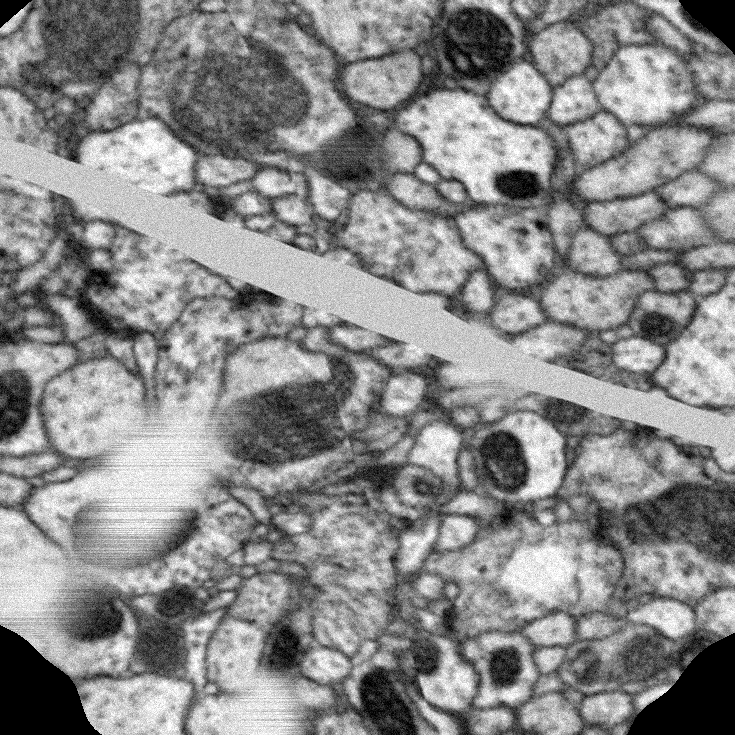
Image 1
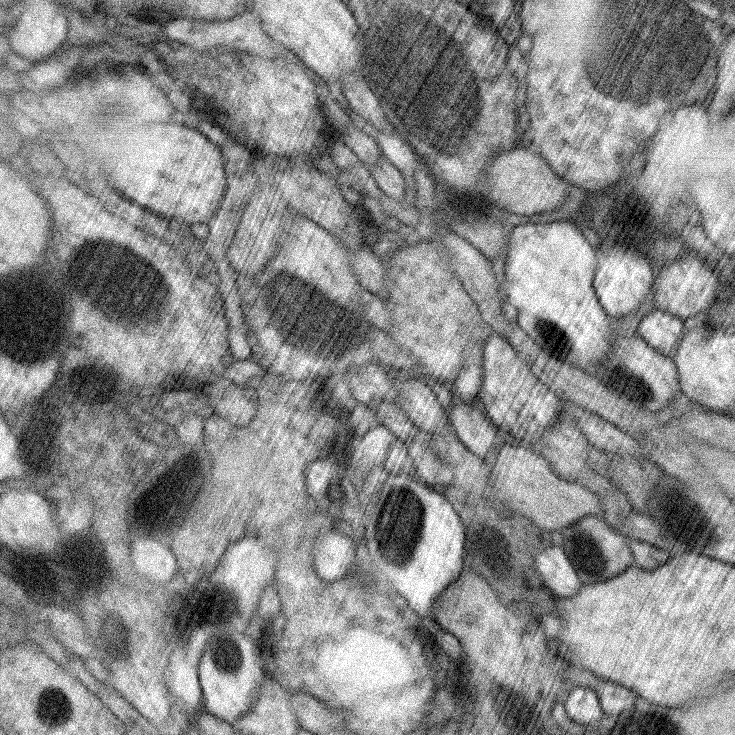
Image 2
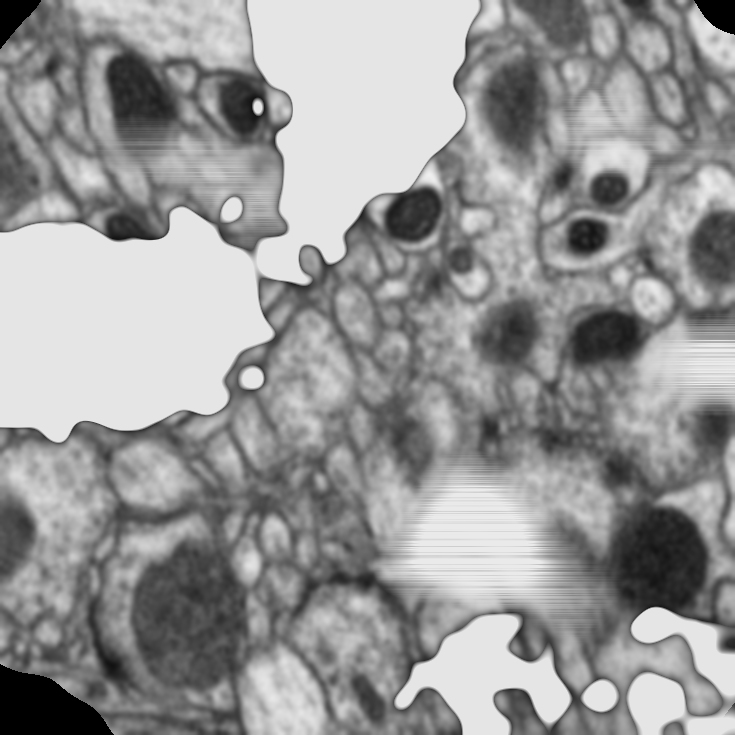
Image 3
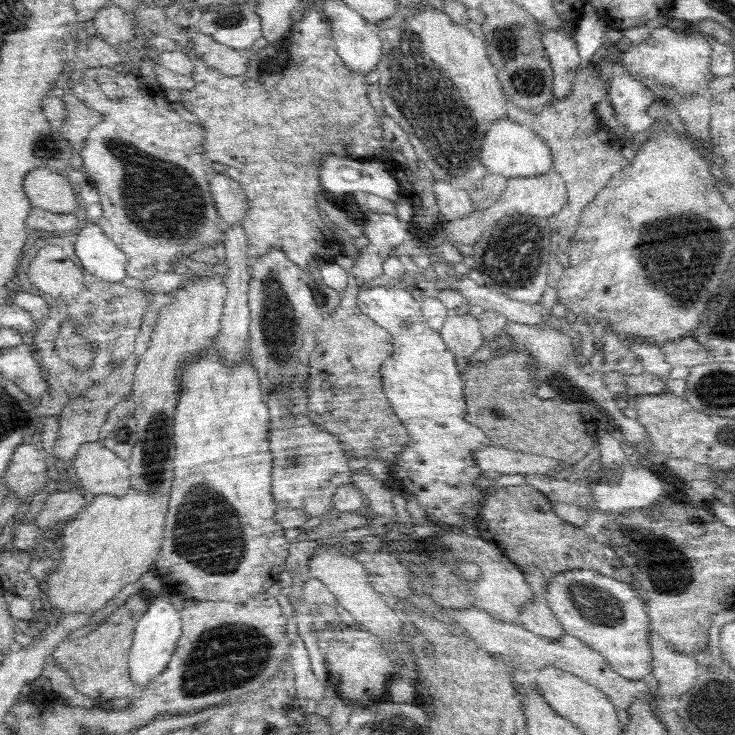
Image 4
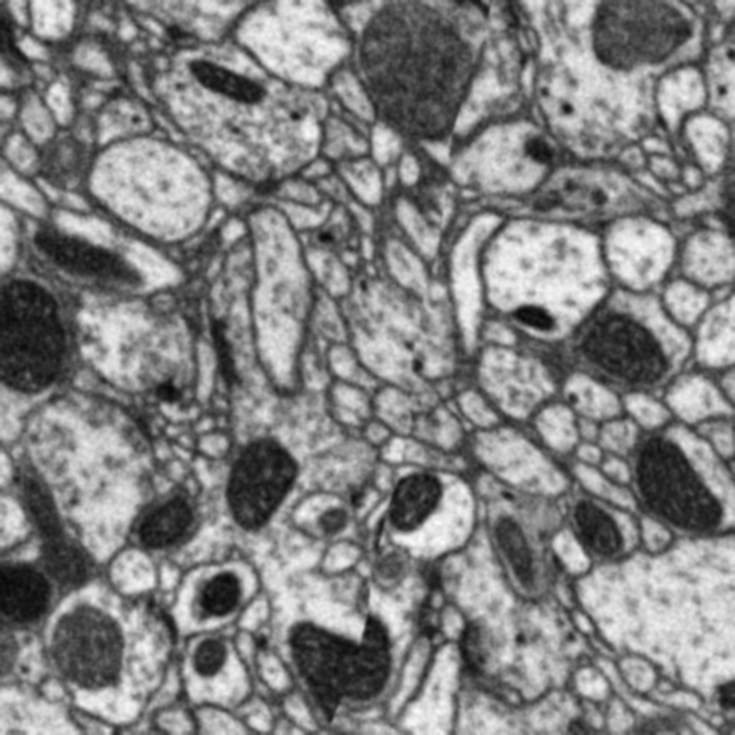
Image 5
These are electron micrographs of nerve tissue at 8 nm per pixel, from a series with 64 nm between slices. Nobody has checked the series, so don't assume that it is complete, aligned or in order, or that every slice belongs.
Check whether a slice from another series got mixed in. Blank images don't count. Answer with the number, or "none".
4

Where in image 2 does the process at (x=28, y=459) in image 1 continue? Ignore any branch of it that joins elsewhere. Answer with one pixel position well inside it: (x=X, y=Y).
(x=68, y=151)

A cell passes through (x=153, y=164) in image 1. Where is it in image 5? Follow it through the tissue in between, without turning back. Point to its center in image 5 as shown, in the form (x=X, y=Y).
(x=298, y=37)

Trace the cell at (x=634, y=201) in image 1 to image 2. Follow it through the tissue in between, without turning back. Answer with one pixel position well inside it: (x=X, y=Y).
(x=610, y=439)

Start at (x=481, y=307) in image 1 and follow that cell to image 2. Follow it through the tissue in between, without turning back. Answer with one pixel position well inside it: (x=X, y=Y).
(x=468, y=383)

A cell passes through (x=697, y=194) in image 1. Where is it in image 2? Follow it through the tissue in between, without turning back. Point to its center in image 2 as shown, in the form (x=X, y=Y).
(x=678, y=460)

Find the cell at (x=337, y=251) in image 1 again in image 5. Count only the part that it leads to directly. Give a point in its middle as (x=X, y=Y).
(x=326, y=268)

